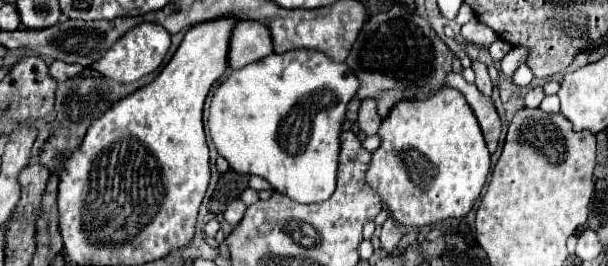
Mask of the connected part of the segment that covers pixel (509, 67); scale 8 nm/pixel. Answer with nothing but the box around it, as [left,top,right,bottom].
[501,47,527,77]

